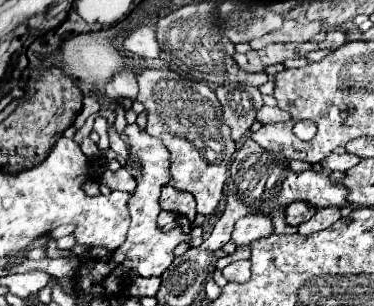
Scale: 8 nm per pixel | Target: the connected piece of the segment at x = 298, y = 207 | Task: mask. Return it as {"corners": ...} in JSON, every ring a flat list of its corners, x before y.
{"corners":[[295,201,287,207,287,225,299,225,299,223,305,223,309,221,313,215,315,215,317,209,313,209,311,205,307,205,305,201]]}

